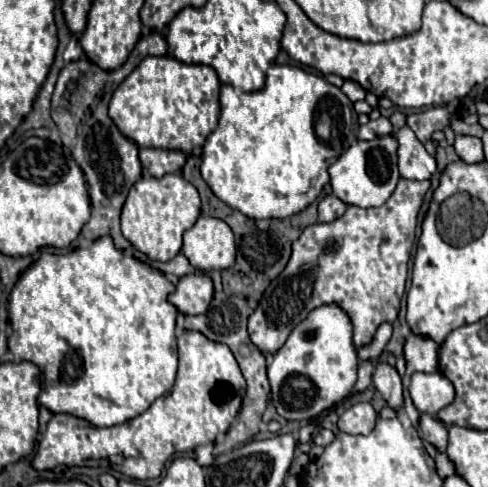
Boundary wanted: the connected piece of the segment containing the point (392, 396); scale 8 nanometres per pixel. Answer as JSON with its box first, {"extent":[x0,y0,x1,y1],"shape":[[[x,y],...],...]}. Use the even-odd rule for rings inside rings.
{"extent":[373,362,403,412],"shape":[[[385,362],[377,364],[373,372],[373,384],[389,408],[393,408],[395,412],[403,408],[403,384],[401,384],[401,376],[393,366]]]}

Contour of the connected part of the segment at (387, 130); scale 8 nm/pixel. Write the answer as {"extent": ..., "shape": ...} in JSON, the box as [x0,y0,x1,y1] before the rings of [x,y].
{"extent":[363,116,391,136],"shape":[[[383,116],[379,120],[369,120],[367,126],[363,126],[363,128],[373,132],[373,136],[387,136],[387,134],[391,134],[391,122],[387,118],[383,118]]]}

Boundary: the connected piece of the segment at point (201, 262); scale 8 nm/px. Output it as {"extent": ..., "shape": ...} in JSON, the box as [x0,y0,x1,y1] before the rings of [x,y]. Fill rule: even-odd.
{"extent":[181,216,237,272],"shape":[[[199,216],[199,220],[195,222],[195,226],[185,232],[181,252],[185,254],[185,258],[189,260],[189,264],[191,264],[195,270],[211,272],[211,270],[231,268],[231,266],[235,264],[237,246],[235,246],[235,238],[233,238],[231,228],[229,228],[223,220],[209,218],[209,216]]]}

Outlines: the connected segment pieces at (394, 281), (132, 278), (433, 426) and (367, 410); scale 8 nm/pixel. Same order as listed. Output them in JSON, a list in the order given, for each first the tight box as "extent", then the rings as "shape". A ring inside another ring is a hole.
[{"extent":[247,178,431,356],"shape":[[[401,178],[391,198],[379,206],[379,208],[359,208],[359,206],[347,206],[345,214],[339,220],[333,220],[329,224],[313,224],[307,226],[301,236],[293,242],[293,254],[287,262],[285,270],[267,286],[263,292],[263,298],[259,306],[249,316],[247,332],[249,340],[267,356],[275,354],[291,334],[291,328],[295,324],[301,324],[307,314],[319,306],[325,304],[337,304],[347,312],[351,324],[353,324],[353,344],[355,348],[367,346],[379,324],[393,322],[399,312],[399,300],[405,292],[405,280],[407,280],[407,262],[411,258],[411,248],[415,240],[415,228],[417,228],[417,214],[423,204],[423,198],[427,190],[431,188],[431,180],[405,180]]]},{"extent":[7,236,177,426],"shape":[[[103,236],[103,238],[95,240],[91,248],[79,248],[69,254],[59,254],[59,256],[41,254],[41,258],[23,272],[23,276],[17,280],[17,284],[9,296],[9,322],[13,328],[13,334],[9,336],[9,342],[7,342],[15,362],[29,360],[35,366],[39,366],[39,370],[43,374],[43,382],[45,382],[43,394],[37,396],[39,404],[51,412],[63,412],[63,414],[83,418],[83,420],[91,422],[93,426],[115,426],[115,424],[123,424],[131,418],[139,416],[159,396],[167,394],[171,390],[171,386],[175,382],[175,374],[177,374],[177,342],[175,342],[177,308],[167,302],[167,296],[173,290],[175,290],[175,286],[161,272],[157,272],[157,270],[149,268],[147,264],[143,264],[131,256],[125,256],[121,250],[117,250],[113,246],[111,236]]]},{"extent":[419,414,447,452],"shape":[[[421,414],[419,428],[421,428],[421,438],[425,442],[433,444],[439,452],[445,452],[445,448],[447,448],[447,428],[437,418],[433,418],[429,414]]]},{"extent":[339,402,377,434],"shape":[[[357,402],[339,416],[339,430],[347,434],[369,434],[375,428],[377,412],[367,402]]]}]

